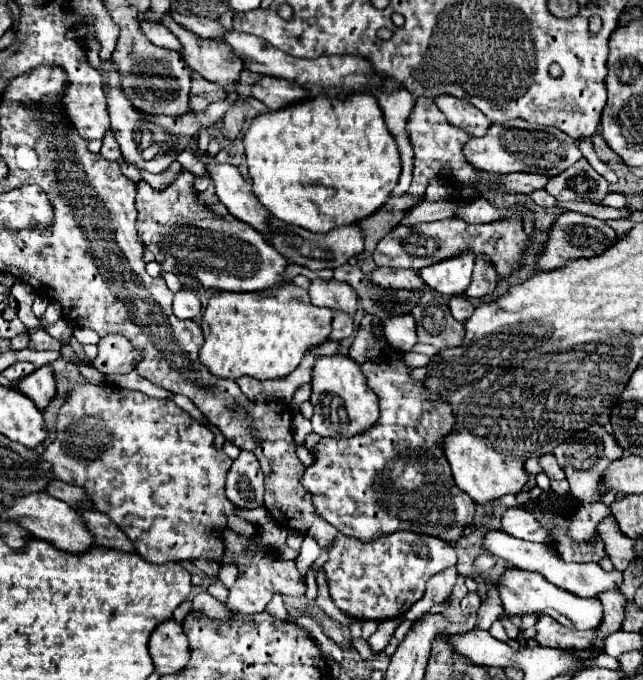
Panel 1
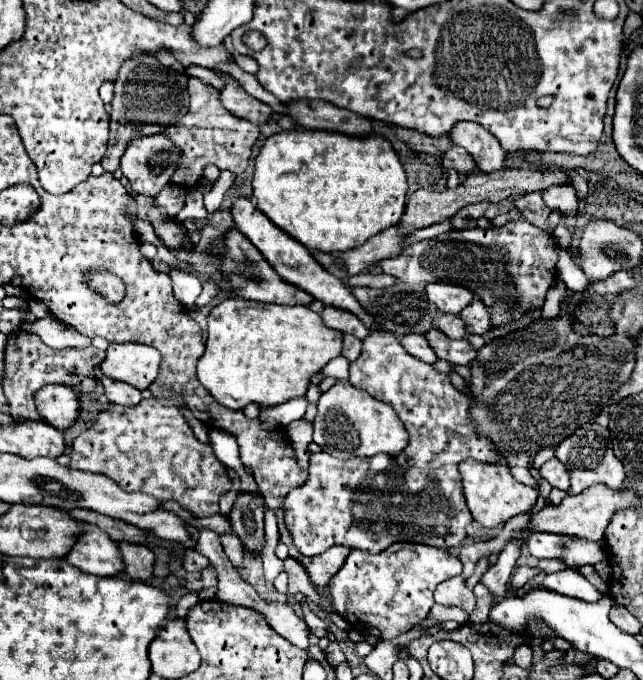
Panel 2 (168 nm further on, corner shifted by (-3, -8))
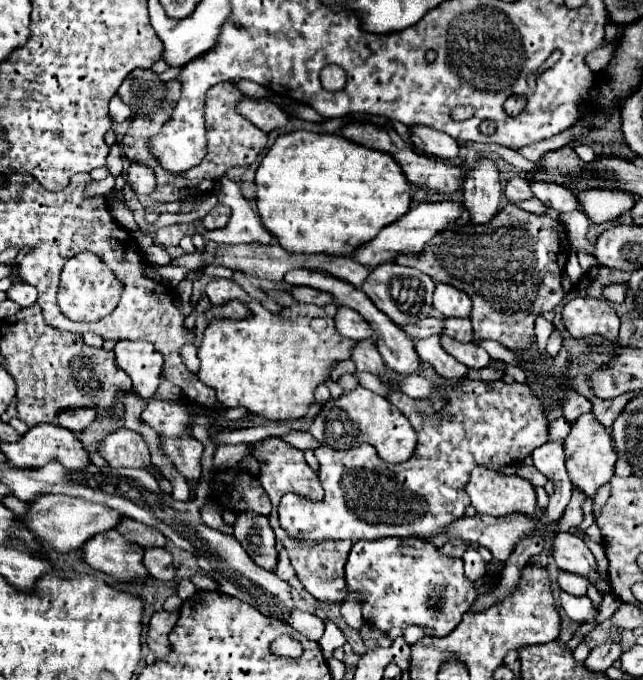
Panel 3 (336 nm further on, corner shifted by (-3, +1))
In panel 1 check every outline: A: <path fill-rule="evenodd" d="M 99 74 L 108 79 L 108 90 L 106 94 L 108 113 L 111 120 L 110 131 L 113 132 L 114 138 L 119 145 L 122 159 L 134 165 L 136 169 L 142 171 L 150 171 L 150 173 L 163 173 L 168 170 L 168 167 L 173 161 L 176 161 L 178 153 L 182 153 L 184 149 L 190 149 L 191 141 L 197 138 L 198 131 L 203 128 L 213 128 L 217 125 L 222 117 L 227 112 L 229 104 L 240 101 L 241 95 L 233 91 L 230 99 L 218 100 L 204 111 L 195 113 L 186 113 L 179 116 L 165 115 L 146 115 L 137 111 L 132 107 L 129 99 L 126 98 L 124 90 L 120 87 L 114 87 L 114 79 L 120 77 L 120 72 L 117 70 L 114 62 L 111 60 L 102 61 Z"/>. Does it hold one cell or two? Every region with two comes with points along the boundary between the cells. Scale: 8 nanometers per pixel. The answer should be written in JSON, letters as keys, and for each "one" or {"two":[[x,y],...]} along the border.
{"A":"one"}

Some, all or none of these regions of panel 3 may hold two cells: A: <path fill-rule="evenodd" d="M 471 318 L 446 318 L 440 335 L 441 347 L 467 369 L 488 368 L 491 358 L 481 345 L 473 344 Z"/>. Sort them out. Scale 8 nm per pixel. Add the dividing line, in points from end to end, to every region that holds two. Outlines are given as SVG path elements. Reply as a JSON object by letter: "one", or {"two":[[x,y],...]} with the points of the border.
{"A":{"two":[[442,335],[448,335],[461,342],[471,342]]}}

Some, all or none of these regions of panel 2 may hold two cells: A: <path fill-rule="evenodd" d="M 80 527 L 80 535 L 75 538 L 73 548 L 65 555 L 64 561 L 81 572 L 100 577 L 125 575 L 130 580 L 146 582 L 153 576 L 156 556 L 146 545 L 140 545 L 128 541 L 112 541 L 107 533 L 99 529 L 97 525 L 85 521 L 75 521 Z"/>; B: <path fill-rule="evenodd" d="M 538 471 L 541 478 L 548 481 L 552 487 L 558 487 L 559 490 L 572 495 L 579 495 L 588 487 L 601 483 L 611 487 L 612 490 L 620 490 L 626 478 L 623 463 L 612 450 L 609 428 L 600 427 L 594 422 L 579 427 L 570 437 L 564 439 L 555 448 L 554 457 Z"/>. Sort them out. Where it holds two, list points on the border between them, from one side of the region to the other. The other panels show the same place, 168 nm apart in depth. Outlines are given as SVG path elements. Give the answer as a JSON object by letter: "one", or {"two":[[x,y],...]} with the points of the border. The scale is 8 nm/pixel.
{"A":{"two":[[116,542],[115,546],[123,563],[123,573]]},"B":{"two":[[554,457],[562,464],[568,475],[568,491]]}}

